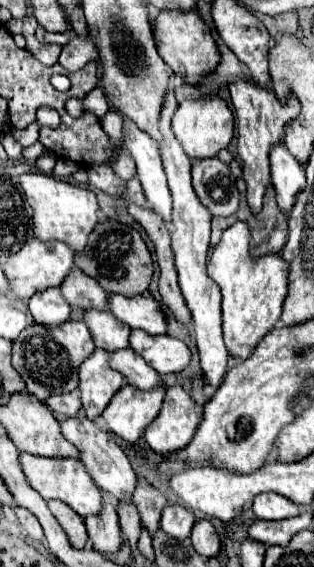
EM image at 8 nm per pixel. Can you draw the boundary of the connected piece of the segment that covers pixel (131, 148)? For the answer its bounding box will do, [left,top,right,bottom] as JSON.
[123,119,171,229]

